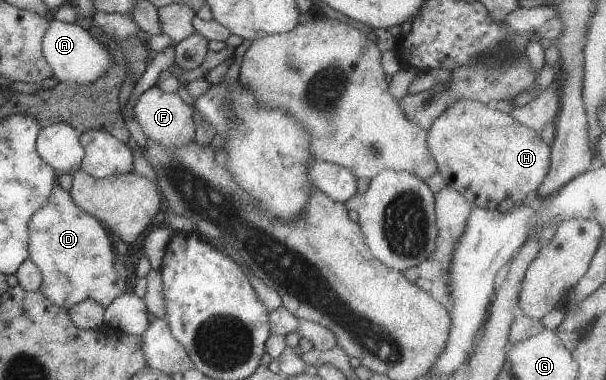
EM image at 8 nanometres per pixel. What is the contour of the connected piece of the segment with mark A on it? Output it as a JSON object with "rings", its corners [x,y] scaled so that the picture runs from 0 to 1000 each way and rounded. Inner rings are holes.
{"rings":[[[91,50],[79,55],[79,71],[66,103],[66,129],[73,161],[79,166],[79,176],[86,187],[86,205],[96,216],[117,216],[125,221],[145,221],[158,213],[175,176],[182,171],[183,145],[177,129],[158,103],[152,103],[152,92],[145,79],[135,76],[129,63],[101,61]]]}

